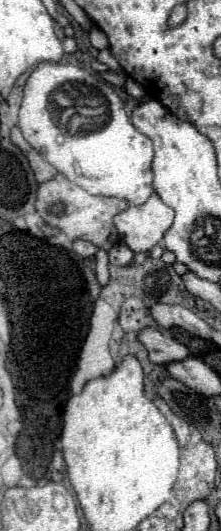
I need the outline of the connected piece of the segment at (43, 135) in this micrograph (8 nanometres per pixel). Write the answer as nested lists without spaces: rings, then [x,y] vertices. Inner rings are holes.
[[[43,62],[39,64],[29,80],[23,86],[23,102],[19,108],[19,128],[25,140],[43,152],[43,156],[57,168],[59,174],[73,180],[77,186],[85,188],[91,194],[99,196],[115,196],[129,204],[143,204],[153,192],[153,142],[135,130],[129,116],[123,110],[123,100],[113,92],[113,88],[103,82],[97,74],[85,72],[73,64],[55,64]],[[65,82],[81,82],[97,88],[105,100],[105,114],[97,114],[97,118],[89,118],[89,128],[85,134],[71,134],[63,124],[55,122],[55,116],[49,106],[49,96],[61,88]]]

